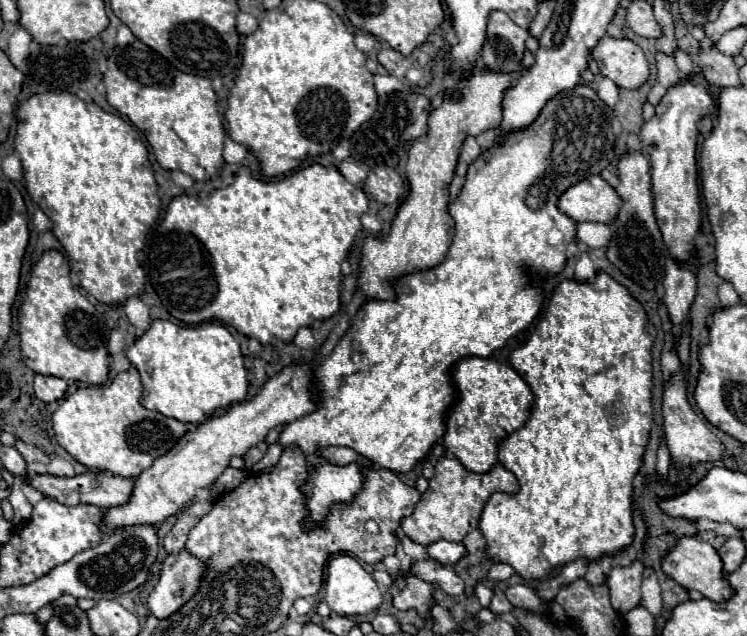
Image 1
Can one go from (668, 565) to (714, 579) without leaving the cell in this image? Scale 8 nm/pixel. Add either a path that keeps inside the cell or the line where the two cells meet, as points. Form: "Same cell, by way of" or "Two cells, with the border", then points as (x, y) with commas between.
Same cell, by way of (680, 571), (686, 564)

